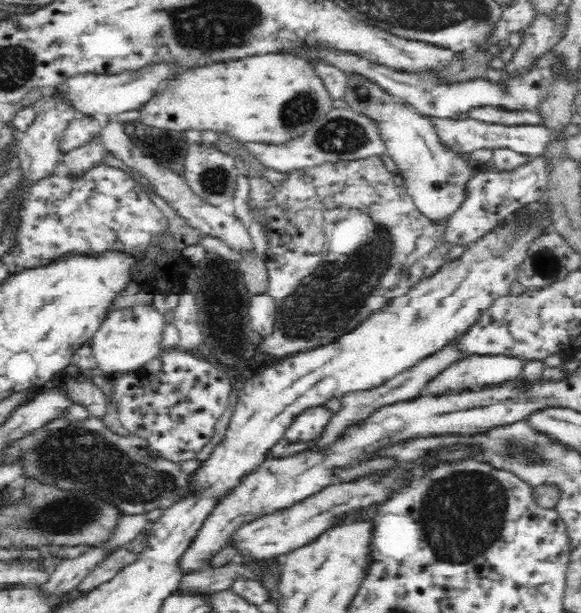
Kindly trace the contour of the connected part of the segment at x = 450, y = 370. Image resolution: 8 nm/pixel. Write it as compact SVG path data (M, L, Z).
M470 355L449 363L445 369L441 369L435 377L427 379L418 397L439 397L449 393L457 393L463 390L477 390L484 386L508 381L522 373L523 362L517 358L507 356L478 356Z

